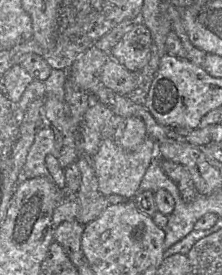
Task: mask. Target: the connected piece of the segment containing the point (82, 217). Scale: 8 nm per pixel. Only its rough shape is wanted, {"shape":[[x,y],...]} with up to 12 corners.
{"shape":[[80,154],[76,221],[85,226],[109,204],[98,190],[92,157]]}

